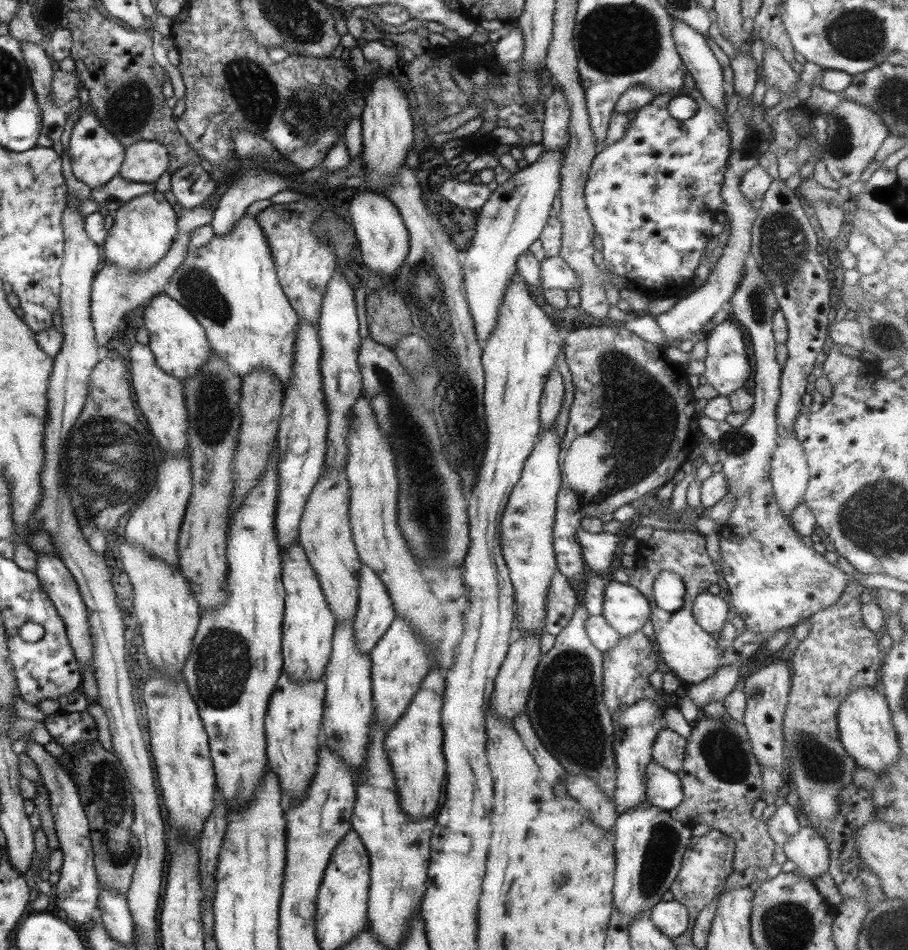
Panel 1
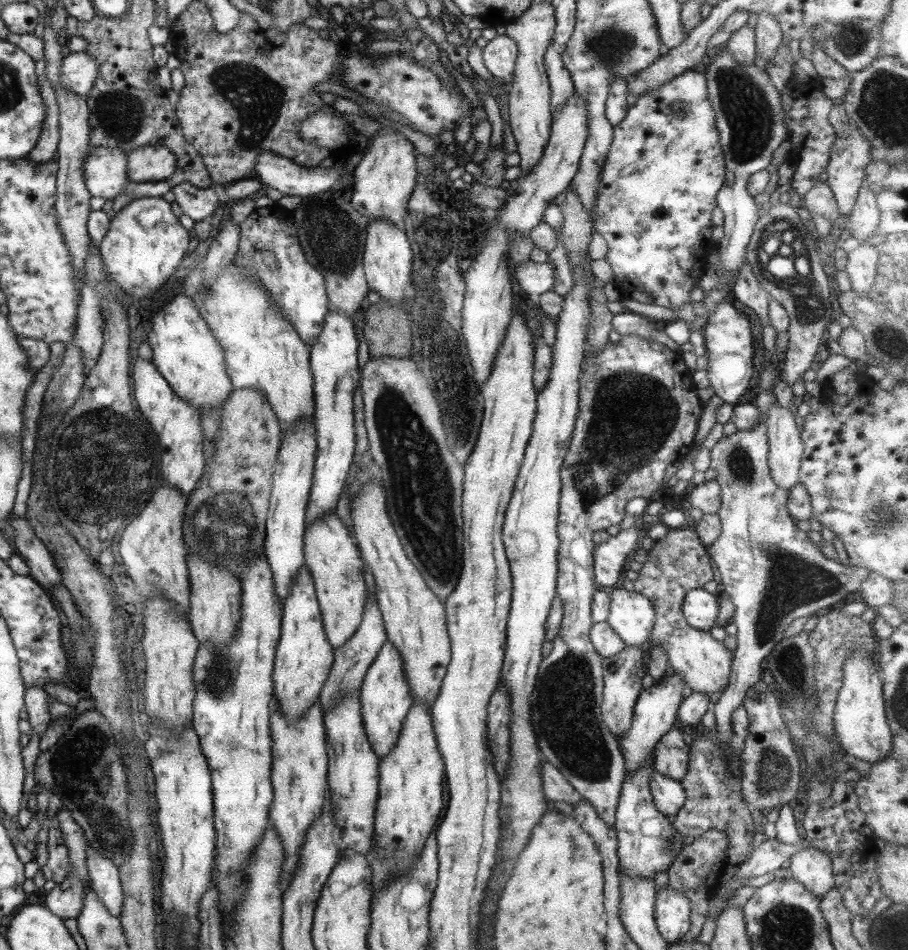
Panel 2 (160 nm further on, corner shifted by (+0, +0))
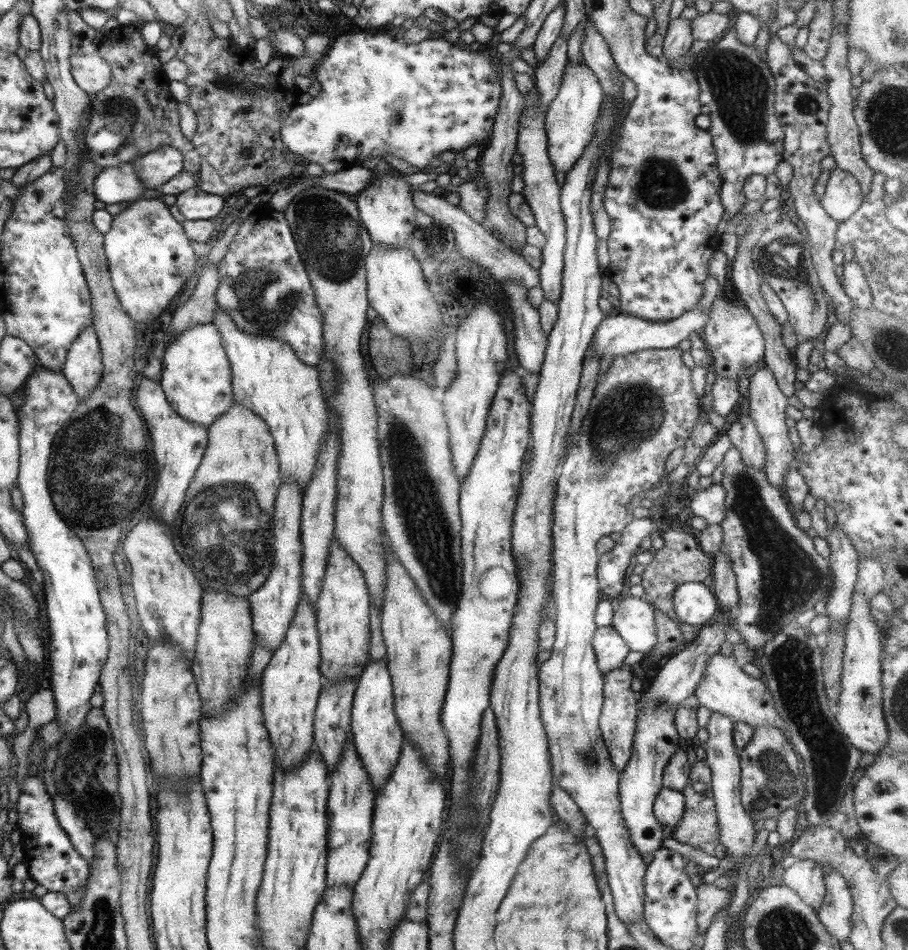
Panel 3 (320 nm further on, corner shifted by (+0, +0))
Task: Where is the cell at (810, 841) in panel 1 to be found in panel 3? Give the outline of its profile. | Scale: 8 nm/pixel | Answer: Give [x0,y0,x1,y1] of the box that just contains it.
[781,860,825,911]

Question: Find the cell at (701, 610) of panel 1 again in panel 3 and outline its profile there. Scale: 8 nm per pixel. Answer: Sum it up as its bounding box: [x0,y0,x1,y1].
[672,582,719,626]

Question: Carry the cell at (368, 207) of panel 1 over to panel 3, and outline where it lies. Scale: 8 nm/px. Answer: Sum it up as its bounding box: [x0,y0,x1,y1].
[365,246,446,343]

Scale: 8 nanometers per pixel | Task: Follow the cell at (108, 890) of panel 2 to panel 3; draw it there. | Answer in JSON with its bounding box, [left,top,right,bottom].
[52,792,95,868]

